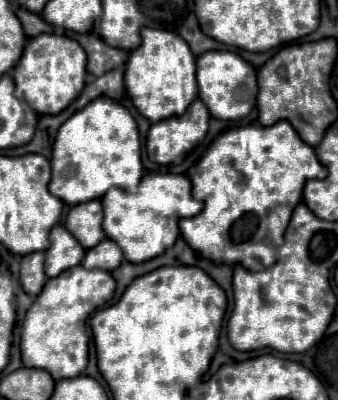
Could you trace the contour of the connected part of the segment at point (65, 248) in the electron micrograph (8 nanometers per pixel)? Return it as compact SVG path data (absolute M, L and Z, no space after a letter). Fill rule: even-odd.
M63 225L53 227L53 231L49 233L49 241L51 247L45 253L47 277L57 277L61 271L79 265L85 257L83 247L77 243L77 239L73 239L73 235L69 235L69 231Z

